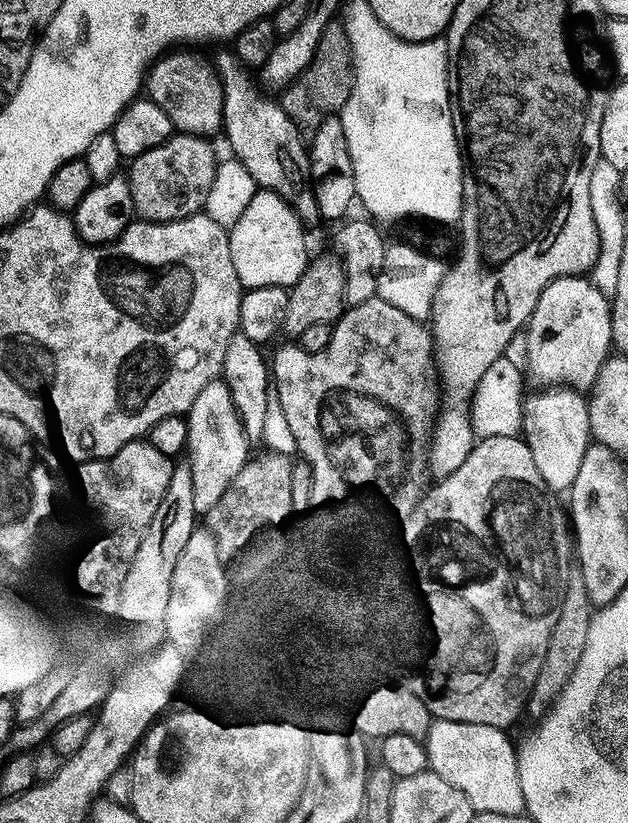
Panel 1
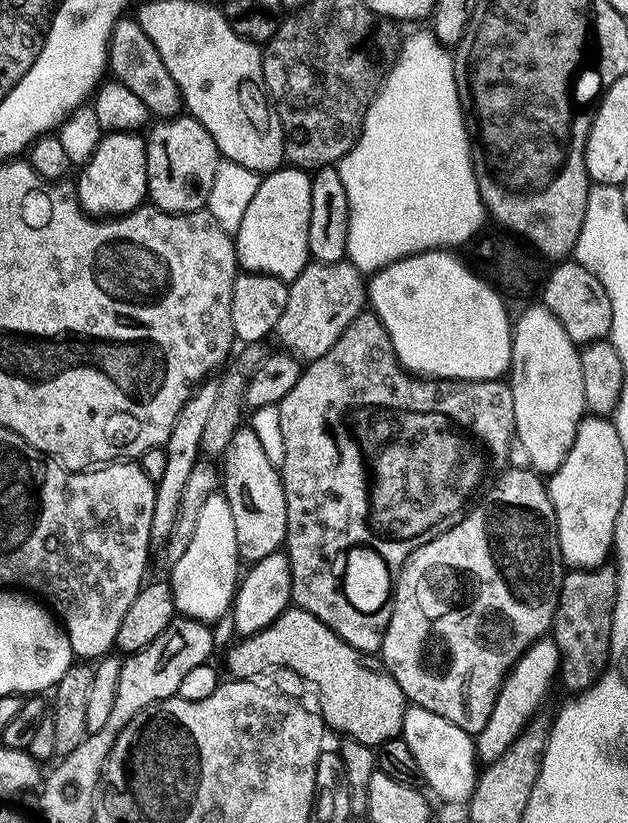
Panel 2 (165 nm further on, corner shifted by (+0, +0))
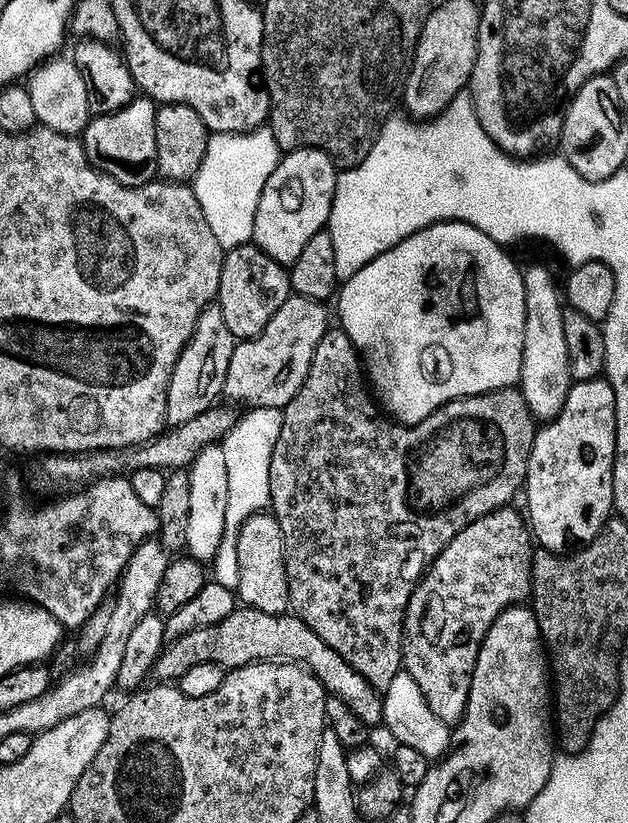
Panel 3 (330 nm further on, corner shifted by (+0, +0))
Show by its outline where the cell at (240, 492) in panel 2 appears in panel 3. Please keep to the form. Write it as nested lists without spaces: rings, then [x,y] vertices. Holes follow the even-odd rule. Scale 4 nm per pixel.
[[[265,510],[246,518],[246,522],[240,527],[236,545],[238,546],[238,586],[234,591],[239,603],[246,608],[262,610],[262,614],[278,616],[287,613],[290,605],[282,526],[278,526],[275,515]]]

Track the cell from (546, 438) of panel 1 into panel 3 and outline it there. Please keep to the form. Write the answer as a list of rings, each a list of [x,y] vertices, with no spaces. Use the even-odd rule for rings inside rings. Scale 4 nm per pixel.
[[[525,267],[523,274],[526,330],[518,387],[526,398],[526,406],[530,406],[533,417],[537,421],[547,422],[560,413],[566,402],[568,389],[574,383],[566,354],[566,338],[562,334],[565,309],[562,307],[562,292],[558,287],[558,280],[556,284],[555,278],[546,269]]]

